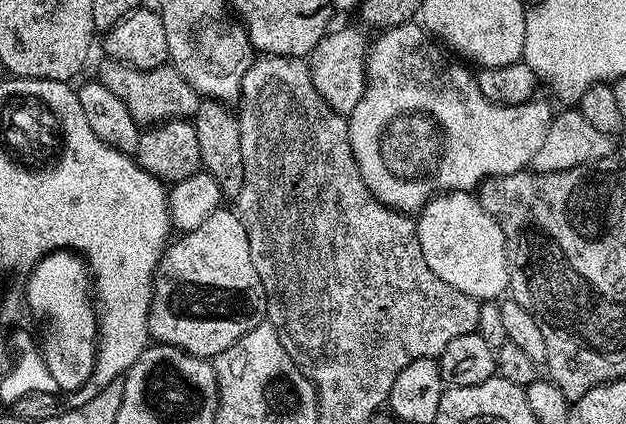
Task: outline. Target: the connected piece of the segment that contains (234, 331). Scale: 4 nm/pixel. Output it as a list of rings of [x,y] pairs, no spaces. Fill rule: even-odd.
[[[226,209],[214,210],[198,228],[185,231],[167,245],[154,273],[154,291],[148,312],[150,337],[155,343],[175,346],[211,360],[266,318],[266,293],[264,284],[260,284],[260,276],[256,276],[256,267],[252,265],[248,232],[244,232],[244,224],[237,213]]]

